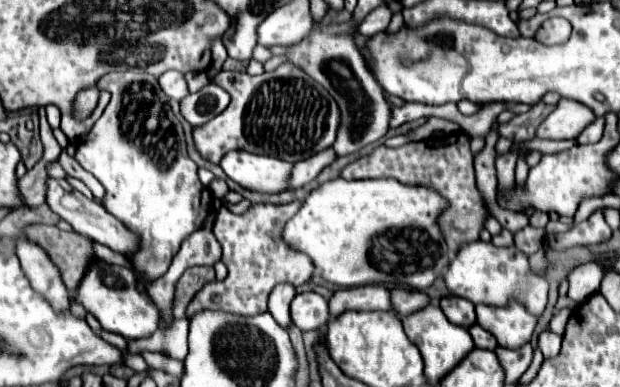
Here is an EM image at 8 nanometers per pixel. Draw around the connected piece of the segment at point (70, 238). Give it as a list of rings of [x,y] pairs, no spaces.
[[[28,225],[24,233],[30,241],[38,241],[38,245],[46,249],[48,257],[62,273],[62,283],[72,293],[84,277],[88,263],[94,259],[92,241],[74,231],[60,231],[54,225]]]

